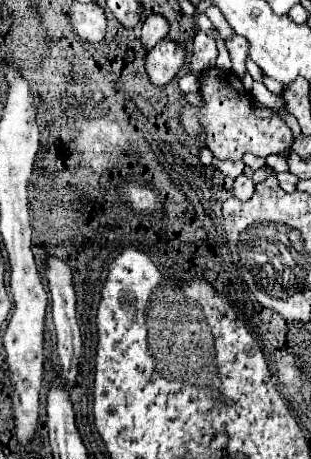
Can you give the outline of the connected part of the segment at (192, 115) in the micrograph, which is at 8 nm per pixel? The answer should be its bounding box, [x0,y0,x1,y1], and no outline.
[179,67,291,159]

